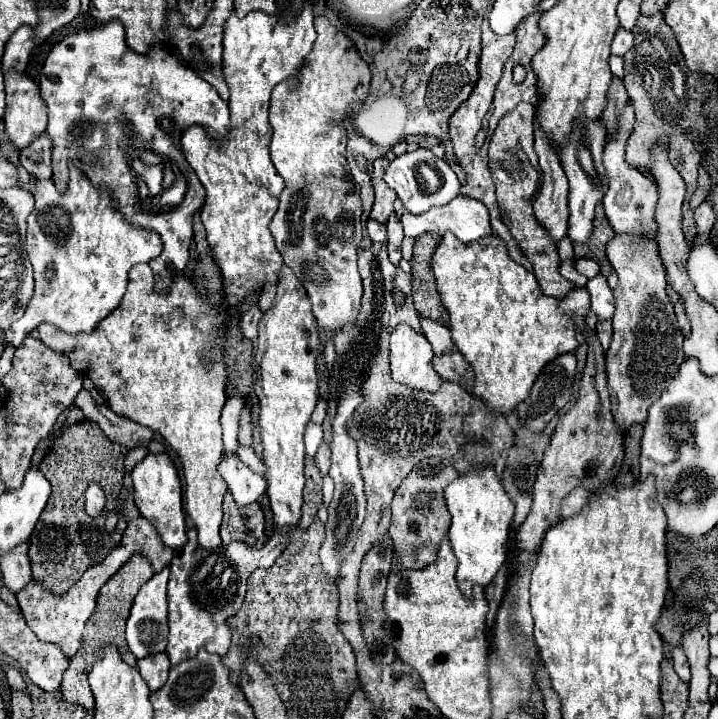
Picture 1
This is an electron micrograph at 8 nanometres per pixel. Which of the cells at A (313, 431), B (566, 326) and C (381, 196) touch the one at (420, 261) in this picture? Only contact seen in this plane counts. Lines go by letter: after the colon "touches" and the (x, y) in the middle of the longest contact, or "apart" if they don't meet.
A: apart
B: touches (436, 286)
C: apart

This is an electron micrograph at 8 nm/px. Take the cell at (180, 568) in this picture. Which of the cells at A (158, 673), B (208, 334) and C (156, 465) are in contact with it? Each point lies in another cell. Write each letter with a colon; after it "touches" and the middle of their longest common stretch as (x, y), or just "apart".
A: touches (168, 657)
B: touches (199, 546)
C: touches (182, 546)

